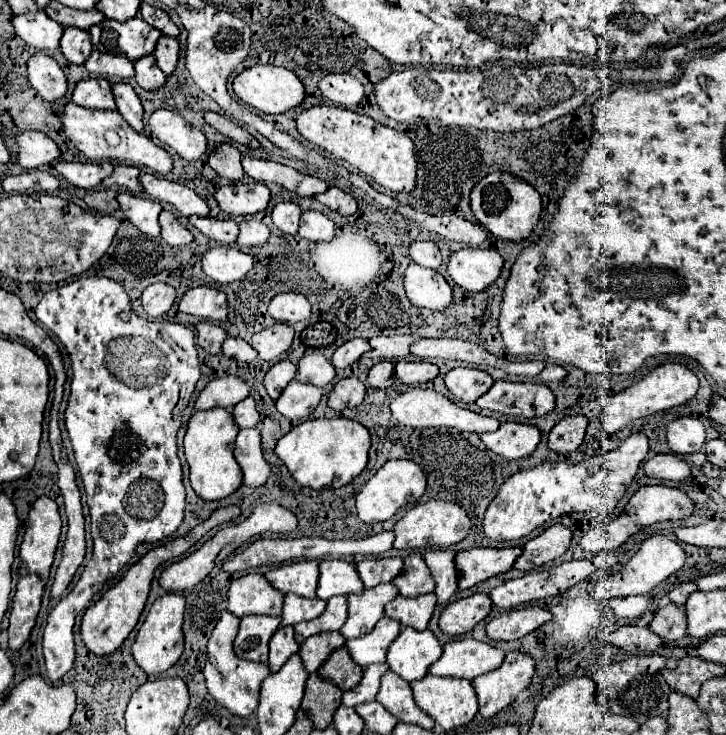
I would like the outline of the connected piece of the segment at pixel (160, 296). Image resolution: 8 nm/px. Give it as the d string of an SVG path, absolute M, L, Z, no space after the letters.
M154 283L148 285L142 293L142 307L150 317L162 317L174 303L176 291L170 285Z

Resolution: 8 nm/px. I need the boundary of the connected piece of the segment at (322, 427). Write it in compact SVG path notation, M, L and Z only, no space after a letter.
M338 417L338 419L312 419L296 425L276 445L276 455L284 461L292 477L310 489L344 487L358 477L368 463L370 433L362 423Z

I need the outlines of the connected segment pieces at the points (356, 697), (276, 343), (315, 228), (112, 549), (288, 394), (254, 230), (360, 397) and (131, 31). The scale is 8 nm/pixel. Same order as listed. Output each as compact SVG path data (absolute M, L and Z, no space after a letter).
M372 663L364 669L364 677L358 683L358 687L344 691L342 695L342 703L348 707L356 707L360 703L368 703L372 699L376 699L378 687L380 687L380 677L388 671L388 663Z
M278 323L274 327L262 329L250 339L250 345L258 351L258 357L264 361L278 359L282 353L288 351L294 337L294 329L290 325Z
M304 211L300 219L300 237L308 241L332 241L336 237L334 221L320 211Z
M82 277L82 279L76 279L64 287L58 287L54 291L48 291L38 307L36 307L36 319L48 327L58 339L60 343L66 347L66 351L70 353L70 361L72 361L72 383L70 383L70 401L68 401L68 407L66 407L66 413L64 413L64 423L66 423L66 431L70 435L70 441L72 441L72 447L74 447L74 457L76 457L76 463L78 463L78 469L80 469L80 475L82 475L82 483L84 483L84 489L86 489L86 495L88 495L88 505L90 505L90 517L92 517L92 525L90 525L90 533L92 533L92 539L94 539L94 555L92 559L88 561L88 565L84 567L78 583L72 587L72 591L60 599L60 603L50 611L48 615L48 623L46 623L46 629L44 629L44 641L42 641L42 647L44 647L44 661L46 661L46 669L48 669L48 677L50 681L58 681L66 671L72 669L74 665L74 621L76 621L76 615L94 599L96 593L100 593L100 589L104 587L104 583L108 581L110 575L116 575L134 555L136 547L140 543L156 543L168 535L172 535L180 523L182 523L182 517L184 517L184 499L186 499L186 493L184 493L184 485L182 485L182 463L176 455L176 433L180 429L180 419L182 419L182 411L188 407L188 401L190 401L190 395L194 393L194 387L196 387L196 381L200 379L200 363L198 363L198 353L196 353L196 345L194 345L194 335L188 327L184 325L178 325L178 323L158 323L158 321L148 321L148 319L142 319L138 315L134 315L132 311L132 303L126 295L126 291L122 289L122 285L118 285L116 281L112 279L106 279L106 277Z
M294 379L288 383L282 397L276 401L276 409L290 421L300 421L306 419L316 409L320 397L322 397L322 389Z
M246 219L240 223L240 237L238 245L240 247L254 247L254 245L264 245L270 239L270 229L256 221L256 219Z
M348 377L334 385L332 393L328 395L328 407L336 411L354 409L364 401L364 395L366 395L364 383L358 377Z
M132 17L128 21L106 19L100 25L90 27L90 39L94 49L100 53L120 53L130 61L136 61L144 55L150 55L156 49L160 31L150 27L144 19Z

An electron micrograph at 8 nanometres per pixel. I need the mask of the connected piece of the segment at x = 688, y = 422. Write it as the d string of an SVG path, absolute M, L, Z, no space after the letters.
M682 417L682 419L676 419L668 425L666 437L668 437L668 447L674 453L684 455L684 453L700 451L706 433L704 433L704 427L698 419Z

